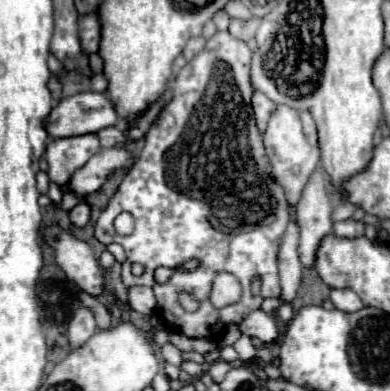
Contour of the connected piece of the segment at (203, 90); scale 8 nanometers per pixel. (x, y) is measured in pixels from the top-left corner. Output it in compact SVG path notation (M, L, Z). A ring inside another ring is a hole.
M228 30L216 32L206 42L204 50L180 70L178 78L172 84L174 98L160 110L158 118L152 122L150 136L146 134L146 146L136 166L124 176L124 180L120 182L118 190L114 192L106 210L100 214L94 226L96 238L102 244L116 242L124 248L126 252L126 260L122 264L124 286L130 288L144 284L154 288L154 294L158 296L156 314L164 318L164 322L174 332L182 332L186 336L206 336L212 340L220 340L228 324L240 324L252 310L260 308L264 298L280 296L276 256L292 214L284 190L272 178L270 160L264 152L262 136L254 122L252 104L250 104L254 92L250 86L250 58L252 58L250 46L244 40L234 38ZM122 210L128 210L134 216L134 232L130 236L118 236L112 226L112 220ZM188 258L198 258L200 268L188 274L178 272L178 266ZM132 262L140 262L146 266L144 276L140 278L132 276L130 272ZM160 266L174 270L174 274L166 284L154 282L154 270ZM218 272L230 272L242 284L240 302L226 306L222 310L214 308L208 300L210 284ZM254 274L262 278L262 292L258 296L254 296L250 290L250 280ZM180 290L186 290L198 298L200 302L198 312L190 314L180 306L180 302L176 300L176 294Z

